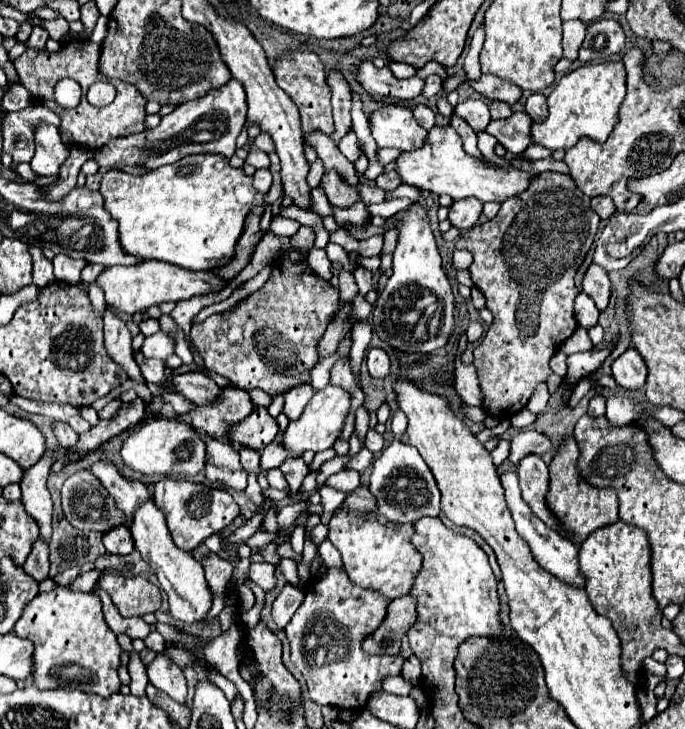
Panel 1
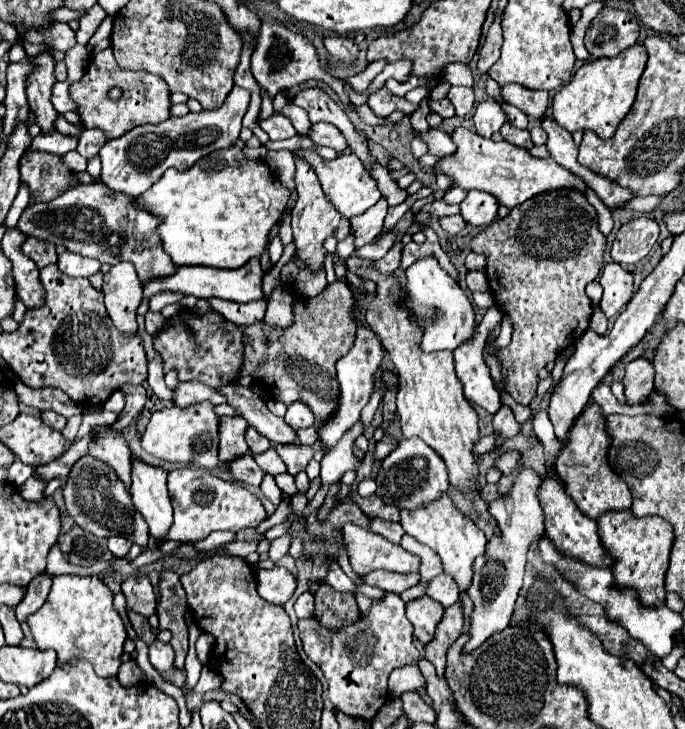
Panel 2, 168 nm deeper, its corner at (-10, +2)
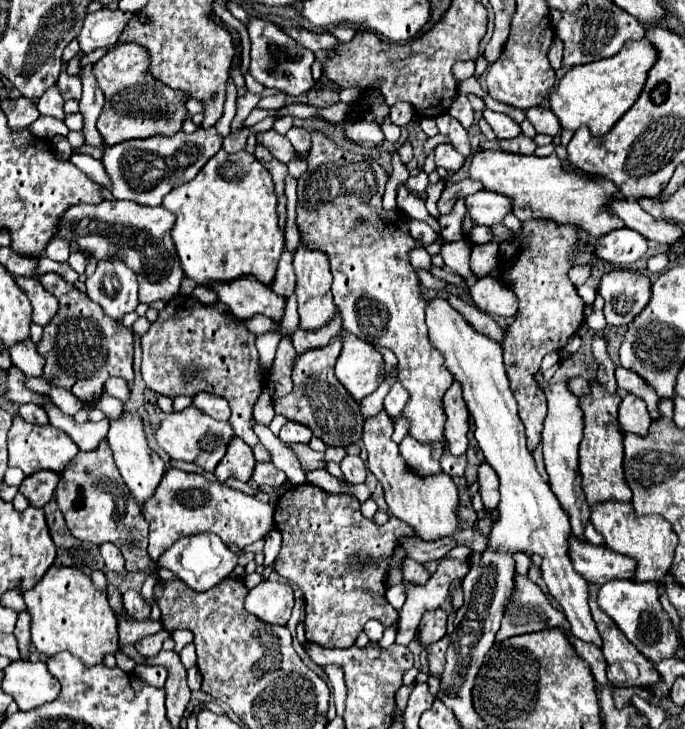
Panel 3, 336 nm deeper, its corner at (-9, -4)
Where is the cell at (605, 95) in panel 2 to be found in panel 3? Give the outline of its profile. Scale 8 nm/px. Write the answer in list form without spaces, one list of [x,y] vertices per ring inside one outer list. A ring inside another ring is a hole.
[[[647,38],[639,42],[625,42],[625,46],[613,58],[581,64],[567,70],[555,86],[555,92],[549,96],[551,110],[567,130],[575,132],[579,126],[589,126],[595,136],[607,134],[613,124],[635,104],[655,62],[657,48],[649,44]]]

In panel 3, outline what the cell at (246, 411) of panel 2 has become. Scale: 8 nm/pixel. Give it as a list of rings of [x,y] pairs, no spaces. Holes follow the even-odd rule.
[[[293,444],[291,450],[295,450],[295,454],[299,456],[299,462],[301,462],[301,466],[303,466],[305,472],[319,470],[319,468],[327,466],[325,456],[321,452],[313,452],[307,444]]]

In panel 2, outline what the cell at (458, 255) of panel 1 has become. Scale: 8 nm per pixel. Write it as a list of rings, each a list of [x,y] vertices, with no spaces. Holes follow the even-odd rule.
[[[470,252],[466,256],[466,268],[468,270],[484,270],[486,266],[486,258],[482,254],[476,254],[476,252]]]

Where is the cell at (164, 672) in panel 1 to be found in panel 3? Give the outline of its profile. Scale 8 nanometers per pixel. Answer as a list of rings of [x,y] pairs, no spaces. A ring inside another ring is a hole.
[[[157,632],[157,634],[151,634],[151,636],[145,636],[141,638],[137,644],[135,644],[135,650],[141,654],[141,656],[155,656],[159,650],[161,650],[161,644],[169,638],[167,632]]]

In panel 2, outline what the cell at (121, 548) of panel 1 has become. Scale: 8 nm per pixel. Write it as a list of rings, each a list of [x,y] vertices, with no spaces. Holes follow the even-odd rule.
[[[110,536],[110,538],[108,538],[108,548],[110,548],[110,552],[112,552],[114,556],[126,556],[128,550],[132,548],[132,544],[130,544],[130,540],[126,540],[124,536]]]

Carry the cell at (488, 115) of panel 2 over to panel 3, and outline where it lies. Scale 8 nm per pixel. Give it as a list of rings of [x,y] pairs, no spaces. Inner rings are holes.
[[[485,110],[485,112],[483,112],[483,118],[485,118],[487,124],[493,128],[495,136],[497,136],[499,140],[501,140],[501,138],[509,140],[509,138],[515,138],[515,136],[521,134],[519,124],[517,124],[513,118],[509,118],[507,114],[499,114],[499,112],[493,112],[493,110]]]

